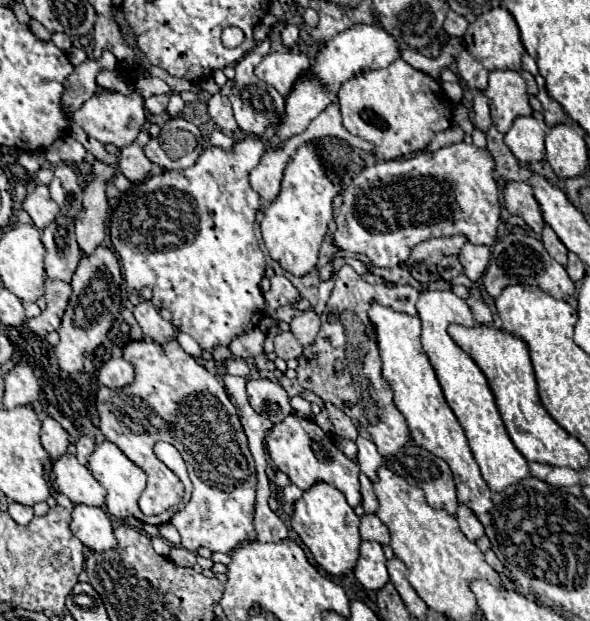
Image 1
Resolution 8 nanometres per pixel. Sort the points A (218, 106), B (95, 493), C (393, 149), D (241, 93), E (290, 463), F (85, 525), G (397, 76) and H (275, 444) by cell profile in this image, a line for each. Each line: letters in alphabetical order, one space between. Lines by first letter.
A
B
C G
D
E H
F

